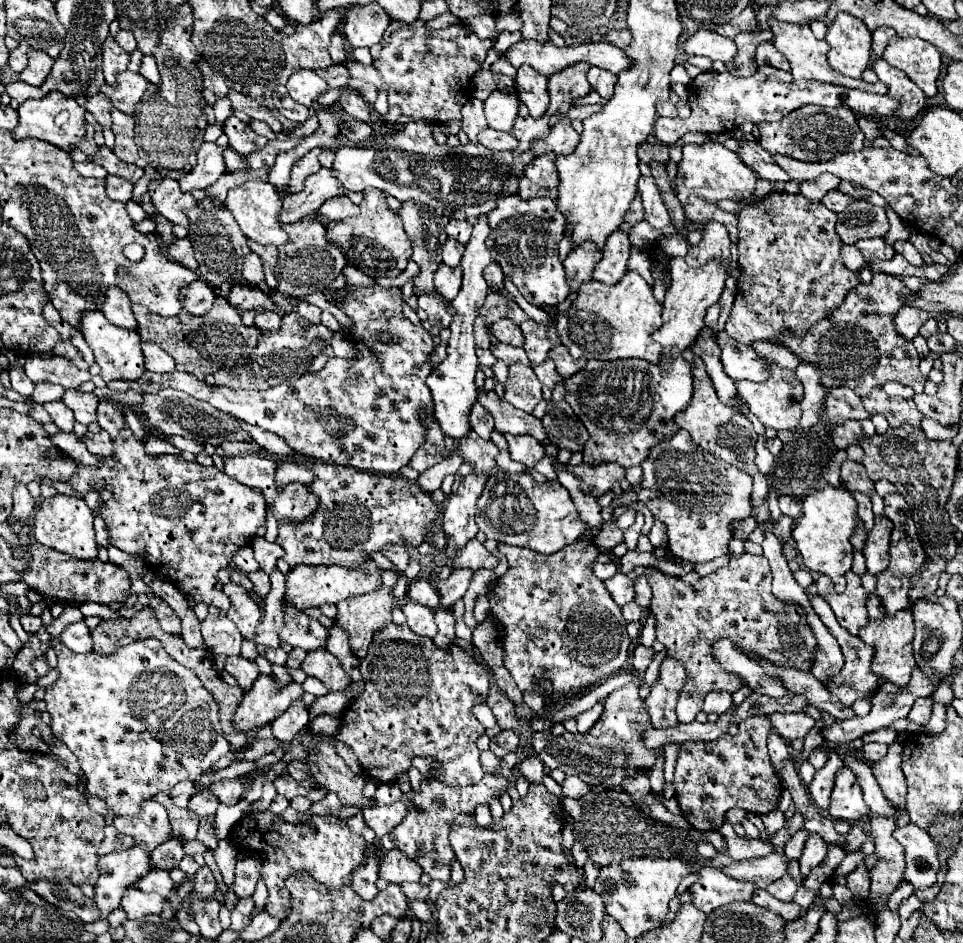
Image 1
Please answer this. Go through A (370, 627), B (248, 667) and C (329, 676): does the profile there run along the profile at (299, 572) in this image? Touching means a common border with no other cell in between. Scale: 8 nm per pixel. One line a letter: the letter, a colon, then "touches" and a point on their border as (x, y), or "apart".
A: touches (363, 593)
B: apart
C: apart

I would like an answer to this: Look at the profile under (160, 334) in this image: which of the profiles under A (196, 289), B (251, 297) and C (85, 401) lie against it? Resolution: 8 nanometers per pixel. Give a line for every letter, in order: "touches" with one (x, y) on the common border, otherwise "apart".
A: touches (200, 315)
B: touches (233, 305)
C: apart

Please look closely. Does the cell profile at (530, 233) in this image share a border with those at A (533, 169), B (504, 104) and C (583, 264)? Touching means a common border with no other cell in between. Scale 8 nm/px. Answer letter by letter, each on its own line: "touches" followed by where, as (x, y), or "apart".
A: touches (535, 197)
B: apart
C: touches (565, 277)

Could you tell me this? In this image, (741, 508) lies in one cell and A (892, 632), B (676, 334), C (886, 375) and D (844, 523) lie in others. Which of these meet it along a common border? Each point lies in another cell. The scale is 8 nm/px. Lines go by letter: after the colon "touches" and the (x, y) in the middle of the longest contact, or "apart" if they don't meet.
A: apart
B: touches (658, 443)
C: apart
D: apart

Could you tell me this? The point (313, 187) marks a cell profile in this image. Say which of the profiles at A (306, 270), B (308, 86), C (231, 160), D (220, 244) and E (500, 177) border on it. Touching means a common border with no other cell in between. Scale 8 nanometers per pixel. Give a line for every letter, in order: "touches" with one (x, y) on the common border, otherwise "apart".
A: touches (298, 219)
B: apart
C: apart
D: apart
E: touches (338, 179)

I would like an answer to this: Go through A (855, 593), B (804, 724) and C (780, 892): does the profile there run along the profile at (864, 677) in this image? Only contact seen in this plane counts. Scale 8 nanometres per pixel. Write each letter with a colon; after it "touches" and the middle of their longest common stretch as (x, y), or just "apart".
A: touches (837, 619)
B: apart
C: apart

